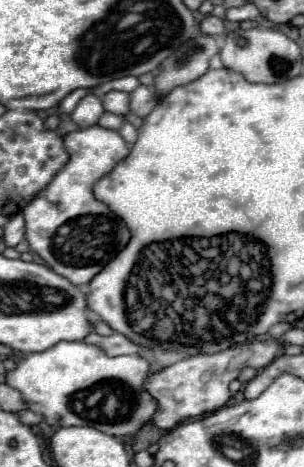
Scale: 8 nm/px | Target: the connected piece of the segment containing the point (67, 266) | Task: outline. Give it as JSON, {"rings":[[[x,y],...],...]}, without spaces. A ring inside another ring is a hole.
{"rings":[[[90,126],[90,128],[76,130],[76,132],[68,134],[64,138],[64,146],[70,152],[68,164],[22,210],[22,214],[26,218],[26,240],[28,240],[30,248],[32,248],[32,252],[36,252],[54,272],[62,274],[72,284],[80,286],[80,284],[88,284],[106,266],[104,262],[106,260],[110,262],[130,242],[130,230],[122,222],[122,218],[114,216],[114,226],[112,226],[112,210],[104,202],[96,200],[94,194],[92,194],[92,186],[102,176],[106,176],[120,160],[124,160],[128,156],[130,146],[124,142],[124,138],[116,130],[108,130],[108,128],[102,128],[102,126]]]}

